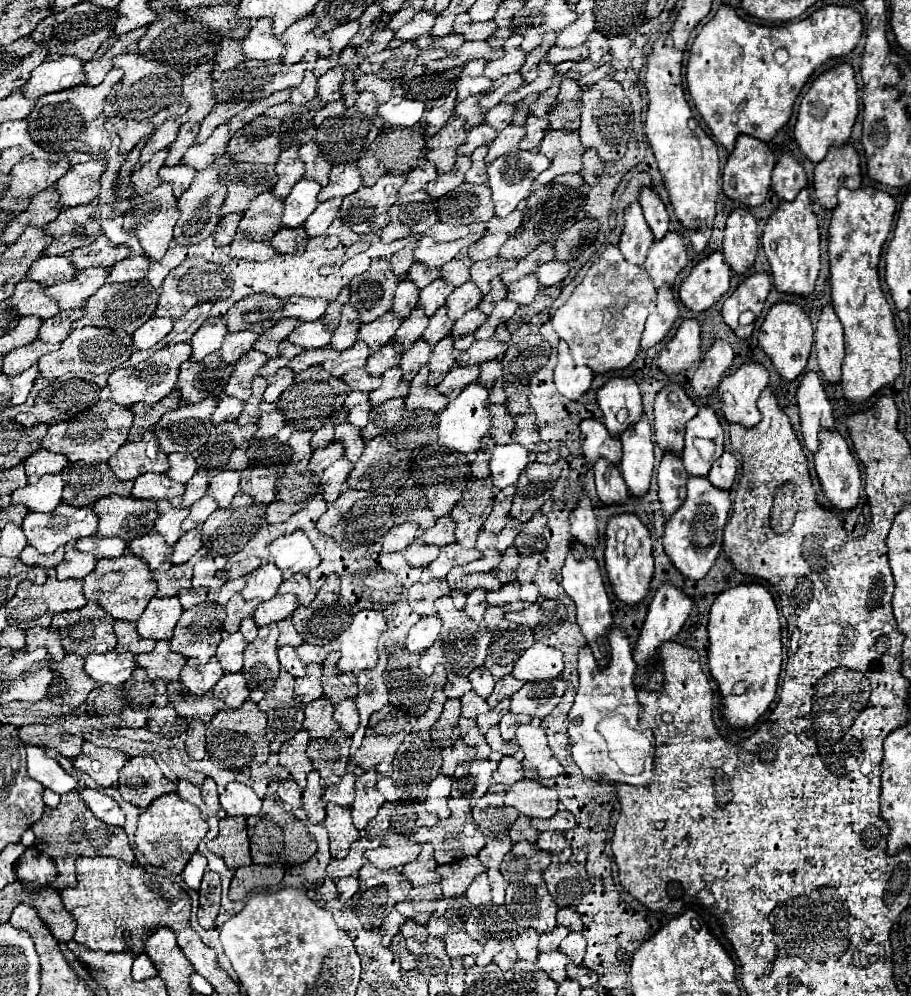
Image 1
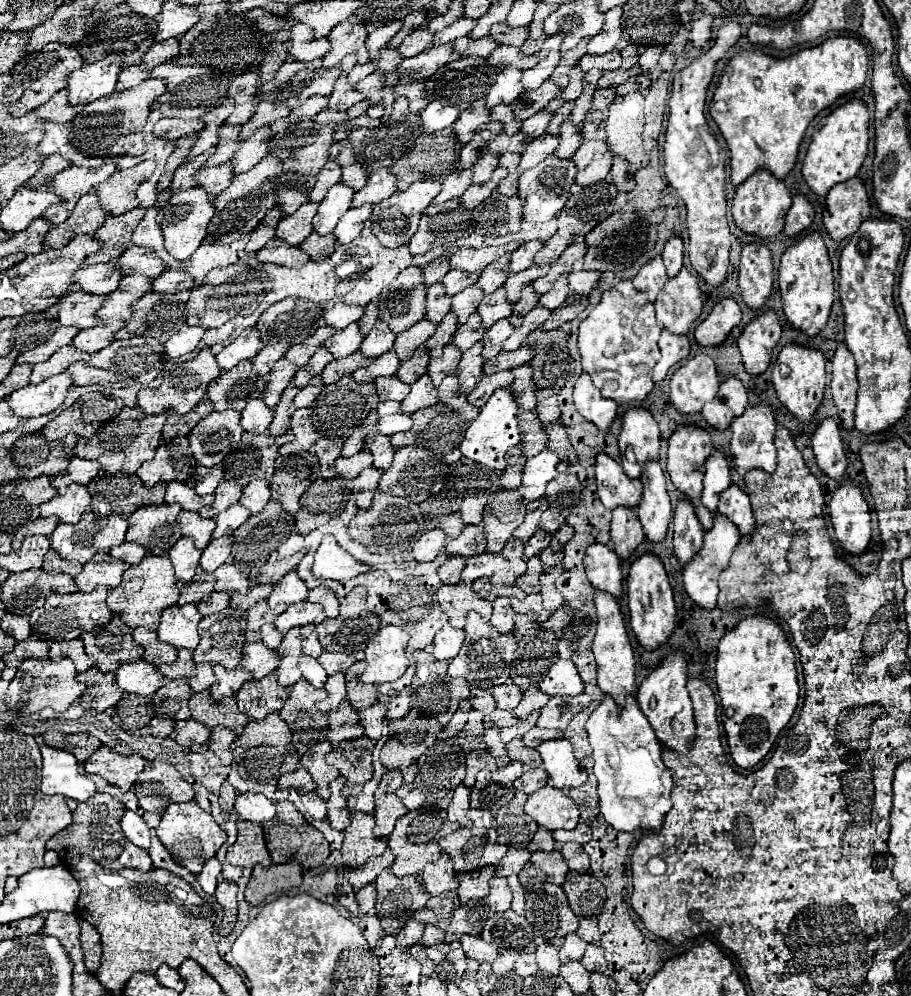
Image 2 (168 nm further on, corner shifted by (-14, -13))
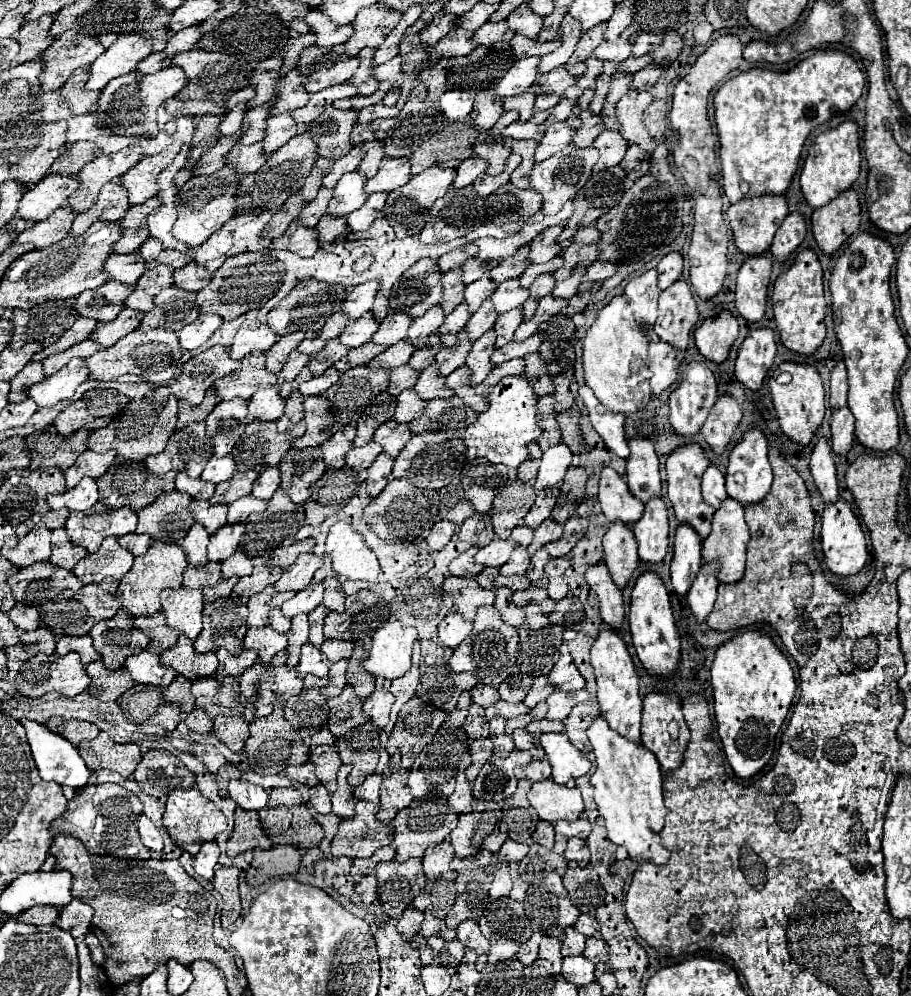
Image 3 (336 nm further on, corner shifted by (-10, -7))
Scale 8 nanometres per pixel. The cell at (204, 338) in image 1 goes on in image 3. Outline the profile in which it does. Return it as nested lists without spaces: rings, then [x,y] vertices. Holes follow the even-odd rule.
[[[257,320],[245,322],[235,334],[235,340],[229,348],[229,354],[231,354],[231,358],[241,360],[249,352],[255,352],[255,350],[265,352],[275,340],[277,340],[277,336],[269,330],[267,324],[257,322]]]

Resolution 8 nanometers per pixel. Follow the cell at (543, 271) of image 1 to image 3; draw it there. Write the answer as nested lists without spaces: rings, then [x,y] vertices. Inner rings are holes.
[[[595,260],[591,266],[587,266],[587,270],[585,270],[585,274],[583,274],[583,280],[597,282],[597,280],[607,280],[607,278],[613,276],[613,274],[615,274],[615,264]]]

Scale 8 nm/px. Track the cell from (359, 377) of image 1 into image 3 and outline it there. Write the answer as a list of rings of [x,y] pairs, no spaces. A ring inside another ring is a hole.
[[[409,366],[393,368],[391,370],[391,378],[389,378],[389,394],[397,396],[399,392],[403,392],[407,388],[413,388],[415,382],[417,382],[417,376],[419,376],[419,372],[411,370]]]

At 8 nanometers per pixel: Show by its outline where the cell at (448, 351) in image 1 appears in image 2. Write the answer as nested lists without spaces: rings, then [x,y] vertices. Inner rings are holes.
[[[477,342],[473,348],[469,348],[463,354],[463,360],[459,364],[459,370],[461,370],[461,392],[463,394],[469,394],[481,382],[481,376],[483,376],[481,350],[483,350],[483,344]]]

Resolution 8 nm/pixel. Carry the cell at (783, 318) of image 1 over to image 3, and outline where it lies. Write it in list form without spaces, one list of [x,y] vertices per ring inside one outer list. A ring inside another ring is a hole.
[[[781,362],[777,368],[773,371],[773,375],[768,378],[769,390],[771,390],[771,396],[773,396],[773,406],[775,406],[775,412],[779,416],[779,422],[781,422],[781,430],[793,440],[793,442],[799,442],[799,444],[809,444],[815,430],[819,428],[819,424],[823,422],[823,414],[825,414],[825,392],[823,392],[823,382],[821,382],[821,376],[817,372],[815,366],[811,364],[797,364],[797,362]],[[779,372],[791,372],[793,380],[789,384],[779,384],[775,377]]]

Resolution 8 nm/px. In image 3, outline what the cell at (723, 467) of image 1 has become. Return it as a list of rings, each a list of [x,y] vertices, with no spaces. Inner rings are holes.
[[[731,496],[725,498],[721,502],[721,506],[715,510],[713,514],[713,530],[711,534],[705,538],[703,542],[703,562],[711,562],[711,560],[721,560],[721,570],[719,570],[719,582],[737,582],[743,576],[745,570],[745,552],[747,552],[747,544],[749,544],[749,526],[743,518],[743,506],[739,502],[735,502]]]

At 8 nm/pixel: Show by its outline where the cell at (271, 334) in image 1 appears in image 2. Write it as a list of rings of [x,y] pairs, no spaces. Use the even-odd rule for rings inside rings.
[[[321,326],[321,328],[317,328],[317,332],[315,332],[313,336],[309,336],[307,340],[303,340],[301,344],[295,344],[295,346],[287,352],[285,358],[291,360],[291,362],[297,364],[297,366],[305,366],[305,364],[309,362],[309,358],[317,352],[317,348],[319,348],[327,338],[331,338],[335,332],[337,332],[337,330],[331,328],[331,326]]]

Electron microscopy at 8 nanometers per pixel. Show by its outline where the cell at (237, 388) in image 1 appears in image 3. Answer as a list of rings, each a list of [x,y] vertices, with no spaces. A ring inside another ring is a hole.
[[[293,350],[287,358],[287,362],[283,364],[283,370],[279,372],[279,388],[281,388],[281,394],[283,398],[287,398],[291,394],[291,380],[303,370],[303,366],[309,362],[309,356],[305,354],[299,354],[297,350]]]

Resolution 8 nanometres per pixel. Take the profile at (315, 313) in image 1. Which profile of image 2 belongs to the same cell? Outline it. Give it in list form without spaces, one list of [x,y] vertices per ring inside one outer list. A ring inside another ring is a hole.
[[[333,298],[325,306],[325,322],[331,324],[335,330],[341,330],[341,328],[347,328],[349,324],[357,322],[363,316],[363,312],[365,312],[363,306],[347,304],[341,298]]]

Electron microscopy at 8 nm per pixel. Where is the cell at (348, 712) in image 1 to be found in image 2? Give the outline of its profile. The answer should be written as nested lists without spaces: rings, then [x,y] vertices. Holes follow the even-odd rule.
[[[373,704],[359,712],[361,726],[365,728],[365,734],[375,742],[381,738],[381,724],[383,724],[385,716],[387,716],[387,708],[383,704]]]

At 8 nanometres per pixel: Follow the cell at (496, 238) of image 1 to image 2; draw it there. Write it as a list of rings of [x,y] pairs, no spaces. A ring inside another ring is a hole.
[[[531,240],[531,242],[525,242],[521,248],[517,248],[511,256],[511,272],[521,272],[521,270],[527,270],[529,266],[533,266],[533,258],[535,254],[543,248],[543,242],[541,240]]]

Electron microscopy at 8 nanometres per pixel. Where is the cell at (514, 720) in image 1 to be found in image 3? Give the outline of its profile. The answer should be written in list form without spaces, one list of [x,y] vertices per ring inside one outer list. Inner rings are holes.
[[[547,719],[533,720],[526,729],[533,737],[539,737],[542,733],[562,732],[563,723],[561,721],[550,721]]]

